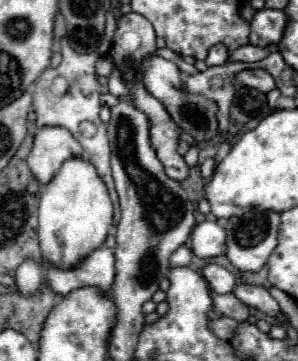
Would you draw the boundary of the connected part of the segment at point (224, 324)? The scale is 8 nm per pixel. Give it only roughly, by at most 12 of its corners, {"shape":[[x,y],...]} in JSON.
{"shape":[[230,317],[214,319],[208,327],[228,341],[236,325]]}

